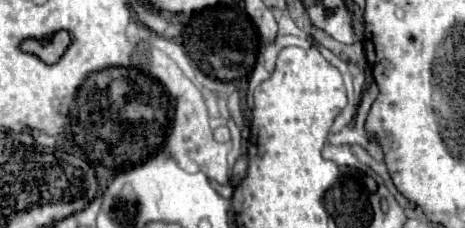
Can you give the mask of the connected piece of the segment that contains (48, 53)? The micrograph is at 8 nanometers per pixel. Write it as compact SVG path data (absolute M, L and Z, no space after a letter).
M52 37L44 39L44 41L40 41L40 39L26 39L22 43L22 49L26 53L32 53L32 55L40 57L44 63L56 63L64 55L68 45L66 43L54 43Z

